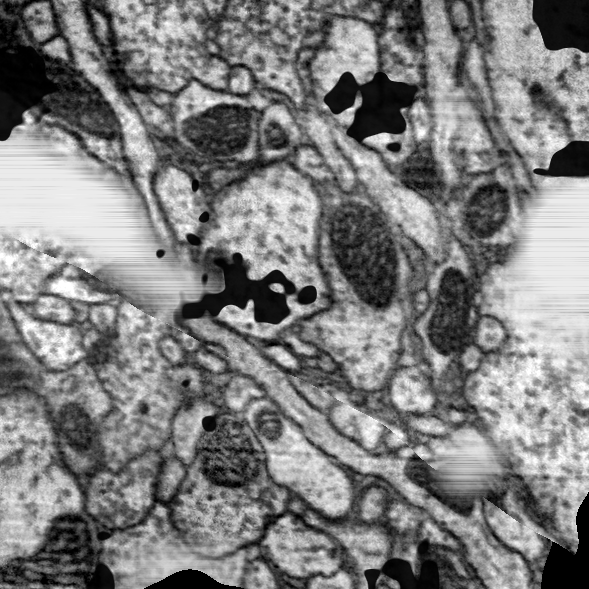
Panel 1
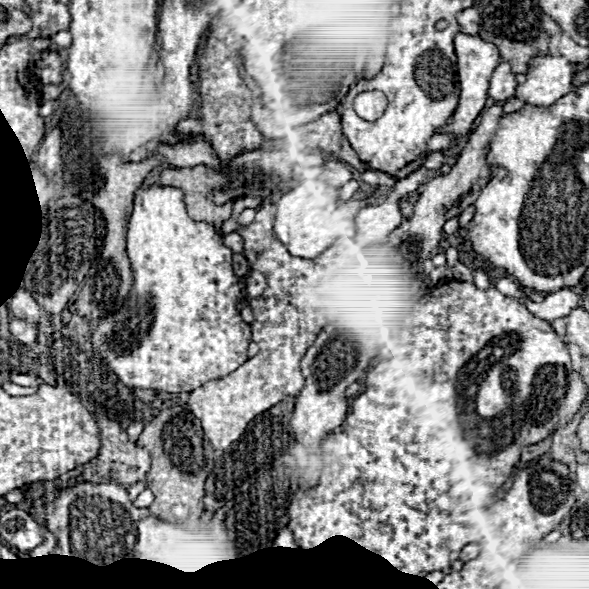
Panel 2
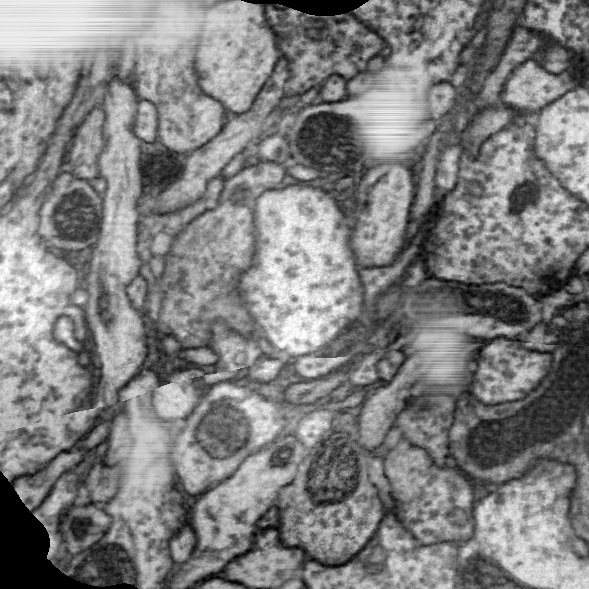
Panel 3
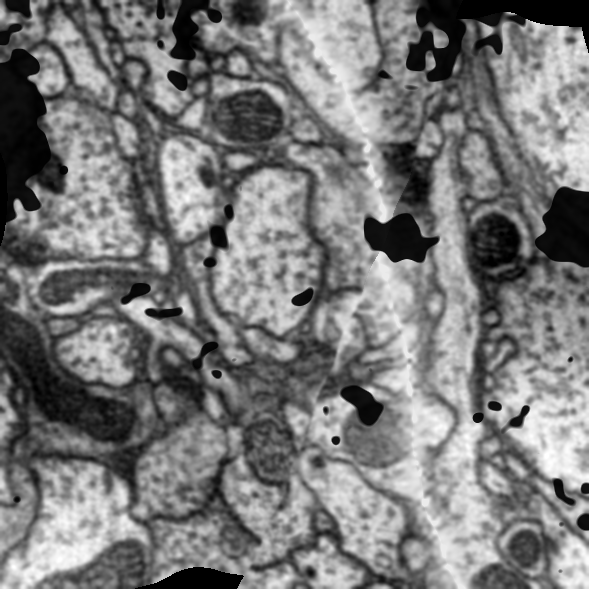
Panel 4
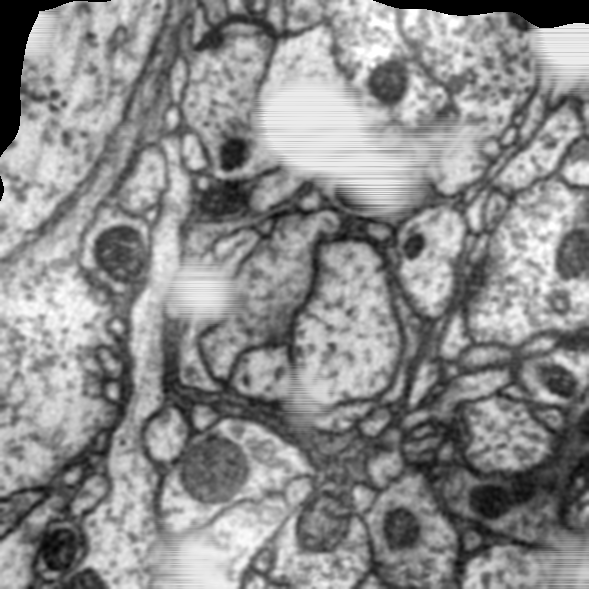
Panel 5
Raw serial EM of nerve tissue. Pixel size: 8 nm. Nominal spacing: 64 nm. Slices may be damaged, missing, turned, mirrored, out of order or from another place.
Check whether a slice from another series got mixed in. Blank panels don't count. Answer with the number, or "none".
2

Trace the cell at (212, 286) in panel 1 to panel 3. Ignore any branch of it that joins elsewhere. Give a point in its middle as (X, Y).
(304, 289)

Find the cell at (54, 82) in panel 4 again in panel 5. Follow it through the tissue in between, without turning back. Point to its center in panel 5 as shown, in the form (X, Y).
(582, 163)

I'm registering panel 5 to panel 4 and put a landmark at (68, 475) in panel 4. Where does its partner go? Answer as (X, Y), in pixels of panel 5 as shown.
(523, 561)

